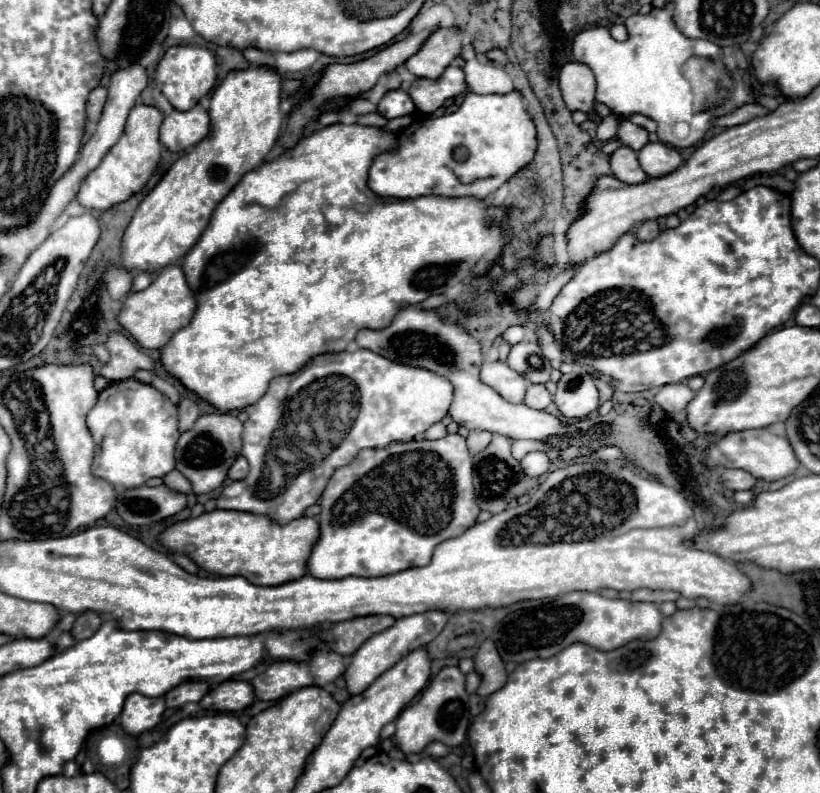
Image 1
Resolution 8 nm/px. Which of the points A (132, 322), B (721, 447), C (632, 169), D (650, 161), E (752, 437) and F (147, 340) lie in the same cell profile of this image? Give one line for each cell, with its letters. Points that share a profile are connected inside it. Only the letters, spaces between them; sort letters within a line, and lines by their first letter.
A F
B E
C
D

